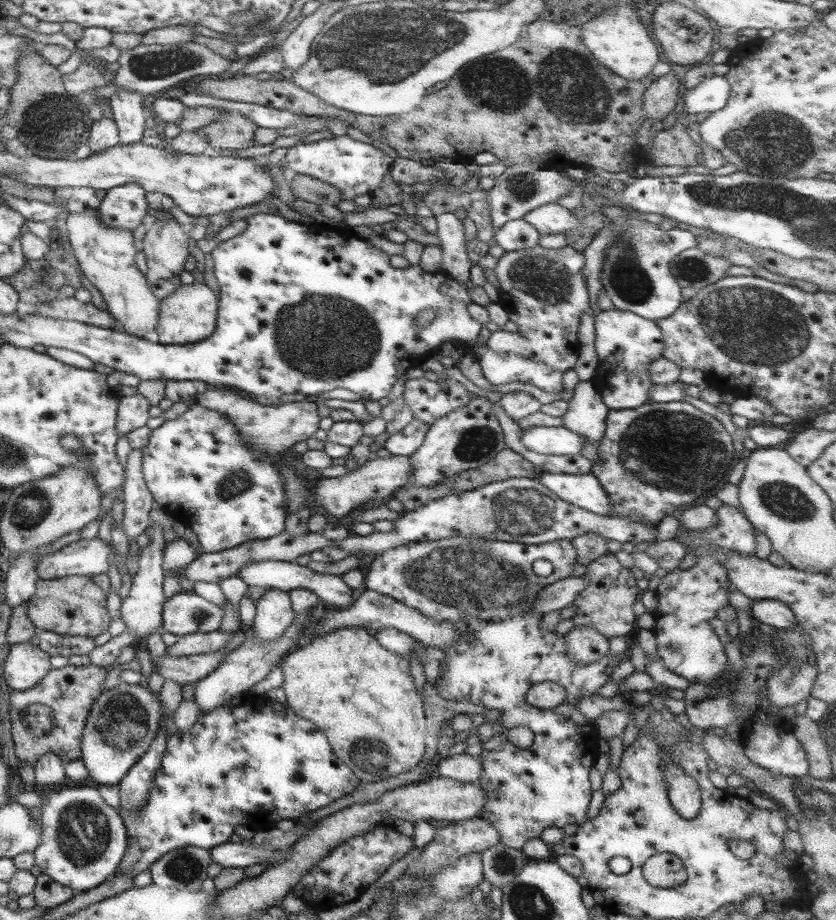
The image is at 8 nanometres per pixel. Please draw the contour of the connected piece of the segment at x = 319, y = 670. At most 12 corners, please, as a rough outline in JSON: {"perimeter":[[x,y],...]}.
{"perimeter":[[363,627],[279,664],[286,704],[365,783],[413,770],[407,660]]}

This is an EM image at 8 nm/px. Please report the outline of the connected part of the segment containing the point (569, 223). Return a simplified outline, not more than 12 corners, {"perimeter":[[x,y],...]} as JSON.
{"perimeter":[[556,203],[543,204],[522,220],[541,237],[580,228],[572,212]]}

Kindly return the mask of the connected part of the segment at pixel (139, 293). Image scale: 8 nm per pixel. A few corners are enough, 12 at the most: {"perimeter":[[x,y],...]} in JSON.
{"perimeter":[[69,215],[79,270],[125,334],[155,330],[160,300],[132,232]]}

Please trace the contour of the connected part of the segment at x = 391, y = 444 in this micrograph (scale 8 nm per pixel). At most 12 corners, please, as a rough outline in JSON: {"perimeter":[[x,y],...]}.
{"perimeter":[[413,419],[389,435],[383,448],[410,457],[421,447],[427,429]]}

